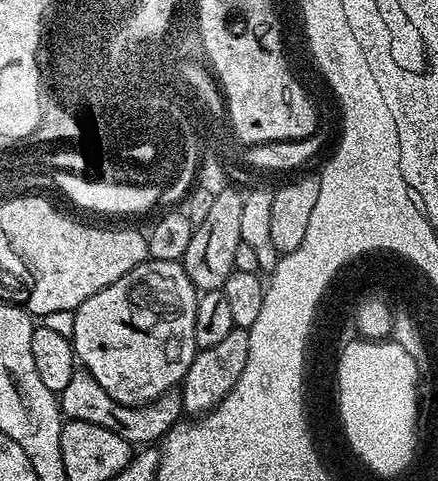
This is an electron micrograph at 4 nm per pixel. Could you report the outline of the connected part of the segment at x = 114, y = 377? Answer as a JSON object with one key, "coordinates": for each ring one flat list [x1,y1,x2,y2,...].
{"coordinates":[[182,261,141,262,133,271,121,275,109,287,89,295,85,303,74,310,74,324,71,340,75,347,78,364,88,369,105,387,105,391,118,405,138,407,155,401,163,393,172,392,189,371,197,352,193,339,193,319,197,315,199,293,189,275,183,270]]}

